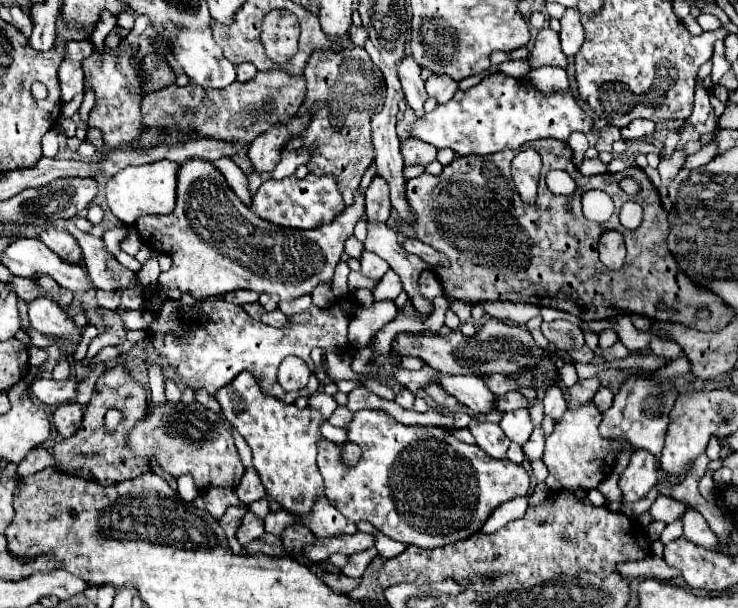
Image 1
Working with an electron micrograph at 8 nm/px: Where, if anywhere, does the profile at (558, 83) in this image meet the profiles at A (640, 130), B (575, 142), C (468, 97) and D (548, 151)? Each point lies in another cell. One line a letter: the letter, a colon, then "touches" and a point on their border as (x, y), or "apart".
A: apart
B: apart
C: touches (542, 91)
D: apart

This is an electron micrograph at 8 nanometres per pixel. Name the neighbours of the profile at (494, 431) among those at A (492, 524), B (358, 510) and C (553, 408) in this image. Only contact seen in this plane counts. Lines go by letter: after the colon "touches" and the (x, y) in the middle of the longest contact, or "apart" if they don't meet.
A: apart
B: touches (488, 453)
C: apart

